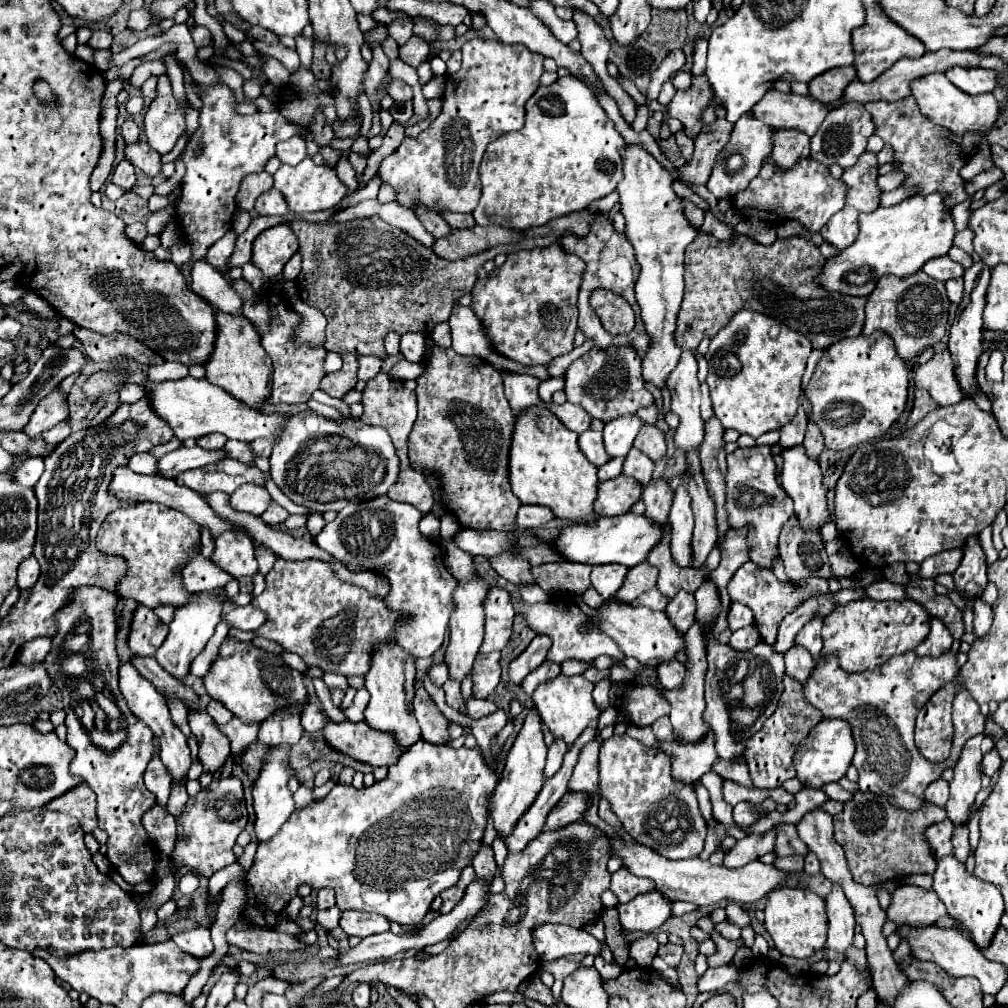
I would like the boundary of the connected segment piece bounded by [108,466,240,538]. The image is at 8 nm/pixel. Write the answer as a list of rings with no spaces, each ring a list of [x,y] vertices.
[[[118,466],[114,470],[114,476],[110,480],[110,486],[108,486],[108,492],[112,496],[116,496],[118,500],[136,500],[136,502],[142,502],[142,500],[150,500],[150,502],[158,502],[158,504],[164,504],[168,508],[174,508],[174,510],[180,510],[184,514],[188,514],[196,524],[200,526],[208,526],[212,536],[216,538],[218,534],[222,534],[224,530],[238,530],[240,526],[234,526],[230,522],[224,522],[222,518],[218,518],[214,514],[214,510],[206,504],[206,500],[196,494],[194,490],[188,490],[186,486],[180,486],[176,484],[172,478],[156,478],[156,476],[142,476],[142,474],[136,474],[132,470],[128,470],[126,466]]]

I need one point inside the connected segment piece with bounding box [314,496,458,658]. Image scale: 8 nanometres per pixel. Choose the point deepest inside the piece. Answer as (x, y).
(382, 535)

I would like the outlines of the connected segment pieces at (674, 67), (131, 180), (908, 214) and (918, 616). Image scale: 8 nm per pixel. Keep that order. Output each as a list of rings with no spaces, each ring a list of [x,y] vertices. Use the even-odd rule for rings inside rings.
[[[672,50],[672,52],[662,60],[660,68],[652,74],[650,88],[648,88],[646,92],[646,102],[652,102],[652,100],[658,98],[660,86],[662,86],[670,76],[674,76],[676,72],[680,72],[682,66],[684,66],[684,62],[686,62],[686,54],[684,54],[682,50]]]
[[[122,160],[116,170],[114,170],[114,176],[112,176],[112,182],[116,186],[120,186],[124,192],[132,190],[134,184],[136,184],[136,176],[134,176],[134,166],[128,162],[128,160]]]
[[[942,194],[912,196],[890,208],[878,208],[870,214],[860,214],[860,234],[852,246],[840,250],[840,254],[826,258],[816,282],[828,292],[840,292],[848,296],[868,296],[876,282],[884,274],[908,276],[918,272],[924,262],[936,256],[948,254],[952,238],[956,234],[950,210],[942,204]]]
[[[852,600],[844,606],[836,606],[836,610],[824,618],[822,654],[838,654],[846,672],[864,672],[884,664],[890,656],[914,650],[928,632],[930,614],[916,600]]]

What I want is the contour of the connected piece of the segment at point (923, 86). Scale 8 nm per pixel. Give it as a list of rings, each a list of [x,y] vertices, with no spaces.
[[[942,72],[928,74],[928,76],[912,80],[910,90],[912,90],[912,96],[916,98],[916,104],[918,104],[920,112],[926,118],[930,118],[934,124],[944,126],[954,134],[964,134],[968,130],[984,132],[992,126],[992,122],[996,122],[996,116],[1000,112],[1000,106],[998,106],[996,98],[992,94],[980,94],[980,96],[964,94],[962,90],[952,86]]]

